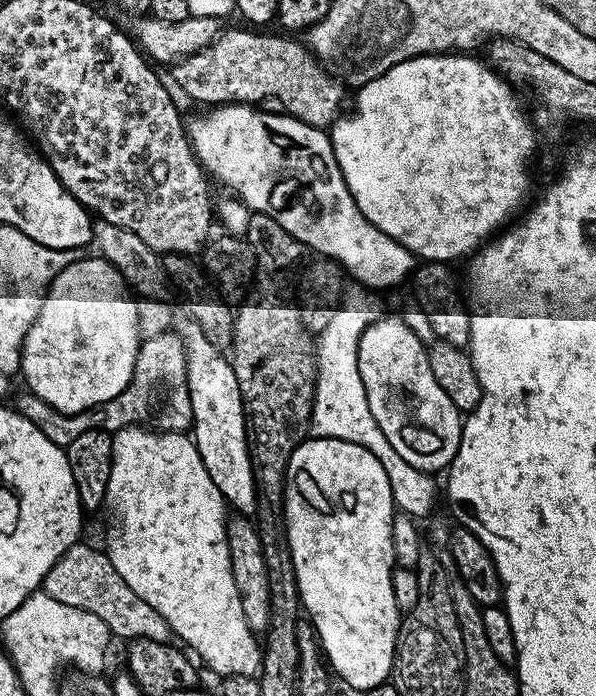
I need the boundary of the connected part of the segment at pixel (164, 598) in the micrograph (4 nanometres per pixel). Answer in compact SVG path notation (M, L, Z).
M133 426L122 428L115 433L112 438L114 446L114 458L112 459L112 469L110 470L110 482L108 483L108 495L106 497L107 507L112 507L112 525L108 528L108 546L106 546L107 556L122 574L127 585L141 596L147 605L152 606L155 611L162 614L162 617L169 623L172 635L181 645L187 646L195 655L200 655L199 663L209 668L212 672L217 672L220 678L234 675L255 677L260 670L260 658L262 655L262 644L252 633L250 626L246 622L246 614L242 612L242 598L238 598L238 586L234 586L234 574L230 570L230 550L228 549L228 520L224 497L217 493L214 482L210 474L206 474L206 466L202 462L202 454L198 454L193 441L188 439L183 432L158 432L149 430L144 426Z

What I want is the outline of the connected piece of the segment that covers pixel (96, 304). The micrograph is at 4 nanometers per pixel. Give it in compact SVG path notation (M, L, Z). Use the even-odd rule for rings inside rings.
M96 254L91 255L86 257L85 260L84 257L78 258L70 266L62 268L52 280L44 297L42 310L38 314L34 326L30 326L30 330L24 339L24 351L19 353L18 356L18 368L19 371L24 371L24 380L28 383L25 384L27 391L33 392L35 396L42 398L42 402L46 402L50 407L59 412L85 412L88 408L97 408L99 404L105 404L114 398L118 398L118 394L122 394L122 390L126 390L126 386L134 374L136 359L140 353L142 343L142 308L136 305L137 297L129 291L129 286L124 280L124 275L109 260L103 259Z

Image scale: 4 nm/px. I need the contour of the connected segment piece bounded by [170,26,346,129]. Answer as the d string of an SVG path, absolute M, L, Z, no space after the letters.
M247 27L232 28L221 31L213 44L207 44L200 52L177 59L171 65L170 71L176 79L176 84L192 100L197 100L204 106L219 106L221 104L250 104L264 102L268 98L278 98L282 102L284 112L297 116L315 128L327 129L336 123L341 115L340 103L344 100L345 85L337 80L299 39L288 34L271 36L268 30L249 30Z

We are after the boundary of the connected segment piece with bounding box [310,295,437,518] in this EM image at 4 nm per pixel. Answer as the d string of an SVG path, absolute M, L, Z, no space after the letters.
M349 295L340 307L327 317L326 323L323 325L323 327L325 326L324 333L321 336L319 333L318 336L318 371L316 374L316 397L312 403L312 419L310 421L311 435L354 442L358 446L370 450L370 454L374 454L374 458L378 458L378 462L382 462L382 470L386 470L386 478L390 478L395 507L405 516L421 518L420 516L429 515L428 517L431 517L433 515L433 513L431 514L432 507L436 504L437 477L431 472L423 472L410 466L410 462L406 462L402 458L402 454L398 454L398 450L394 450L394 446L390 446L386 434L382 434L378 422L374 422L374 414L370 414L370 402L366 398L366 390L362 386L360 339L364 331L371 327L373 321L381 315L380 308L368 296L351 296Z

